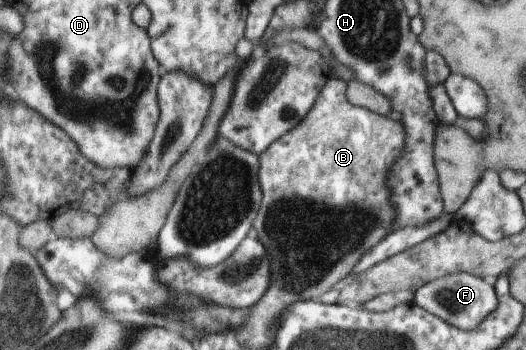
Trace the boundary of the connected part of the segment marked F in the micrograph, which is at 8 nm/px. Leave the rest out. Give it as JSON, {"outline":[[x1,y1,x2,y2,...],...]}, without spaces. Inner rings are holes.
{"outline":[[468,273,446,275,435,281,427,282,413,293,415,295,412,301,414,304,463,331,478,329,498,309,498,296,494,286,490,286,477,275]]}

